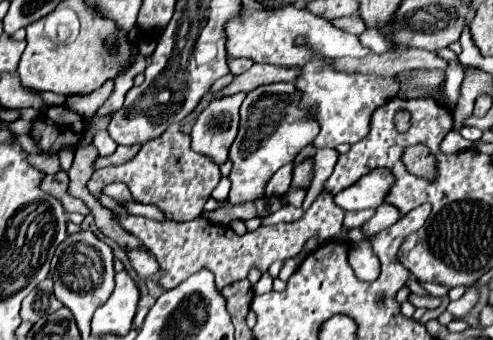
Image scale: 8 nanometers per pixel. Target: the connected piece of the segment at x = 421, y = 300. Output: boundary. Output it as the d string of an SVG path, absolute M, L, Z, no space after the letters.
M410 293L410 297L408 297L408 301L414 305L414 307L424 307L424 309L436 309L440 303L442 303L442 299L440 297L432 297L432 295L414 295L414 293Z

